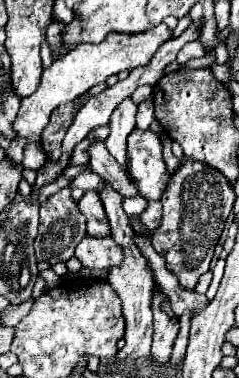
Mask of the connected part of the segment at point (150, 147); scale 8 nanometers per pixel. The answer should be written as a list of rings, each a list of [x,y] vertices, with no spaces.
[[[135,128],[127,138],[127,160],[127,172],[135,180],[139,194],[147,200],[159,200],[169,182],[159,134]]]

